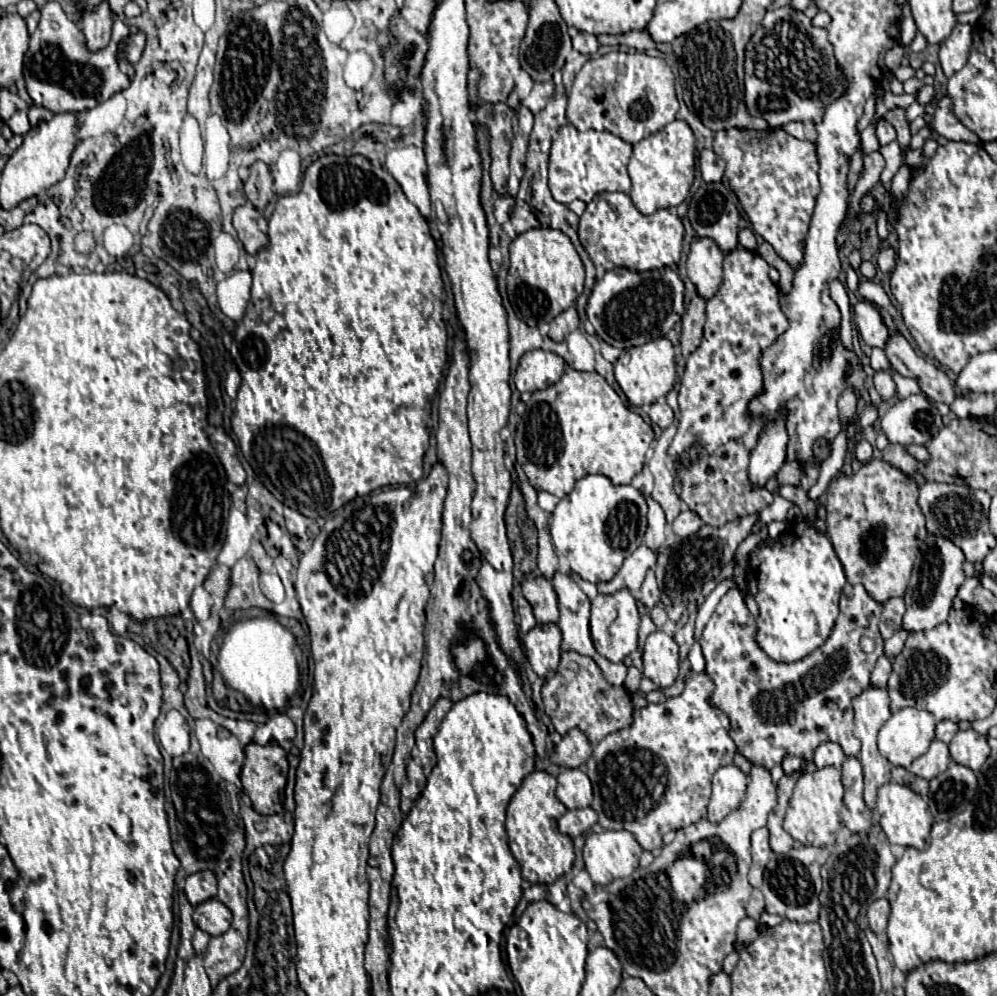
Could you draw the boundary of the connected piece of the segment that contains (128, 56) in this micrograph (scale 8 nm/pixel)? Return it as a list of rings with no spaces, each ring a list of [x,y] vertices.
[[[136,33],[136,35],[130,35],[126,37],[126,53],[124,55],[118,55],[120,63],[124,61],[130,61],[130,63],[136,63],[144,51],[144,43],[146,43],[146,35],[142,33]]]

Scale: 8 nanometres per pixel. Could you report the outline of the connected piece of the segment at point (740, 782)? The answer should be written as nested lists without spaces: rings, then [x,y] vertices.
[[[732,763],[720,767],[712,777],[712,797],[708,805],[708,819],[712,823],[722,821],[738,803],[742,803],[746,793],[746,775]]]

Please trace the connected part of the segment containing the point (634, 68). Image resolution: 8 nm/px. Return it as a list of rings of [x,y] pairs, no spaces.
[[[606,53],[598,59],[588,59],[584,67],[578,71],[572,91],[568,95],[568,121],[578,129],[596,129],[596,131],[610,131],[618,137],[622,137],[628,143],[638,143],[640,139],[660,131],[666,123],[674,121],[678,111],[678,99],[676,99],[675,78],[660,57],[648,57],[642,53]]]

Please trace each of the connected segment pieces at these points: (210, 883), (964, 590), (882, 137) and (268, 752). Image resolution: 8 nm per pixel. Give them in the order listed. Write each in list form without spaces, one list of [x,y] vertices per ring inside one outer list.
[[[200,871],[200,873],[194,873],[194,875],[186,877],[184,893],[186,893],[192,907],[212,899],[214,891],[216,891],[216,879],[210,871]]]
[[[975,572],[974,577],[969,577],[964,581],[964,585],[958,589],[956,597],[954,597],[954,607],[956,609],[964,609],[964,607],[970,607],[972,605],[972,593],[974,593],[975,588],[979,585],[978,577],[981,572]]]
[[[884,117],[878,119],[878,123],[876,123],[876,137],[880,141],[880,145],[886,145],[886,143],[890,143],[890,141],[896,139],[894,127]]]
[[[248,743],[244,747],[244,765],[242,765],[242,787],[246,791],[246,795],[252,801],[252,807],[262,813],[262,815],[272,815],[282,807],[282,789],[286,787],[286,775],[288,775],[288,761],[286,761],[286,751],[276,745],[276,743],[268,743],[268,745],[258,745],[258,743]]]

